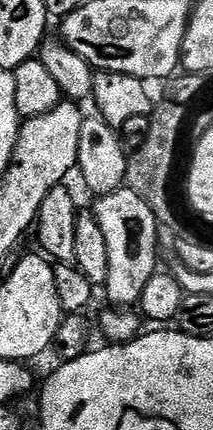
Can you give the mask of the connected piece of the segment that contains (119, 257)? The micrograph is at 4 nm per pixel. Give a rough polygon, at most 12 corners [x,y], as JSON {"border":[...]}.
{"border":[[126,185],[94,202],[109,245],[107,303],[138,304],[161,224]]}

